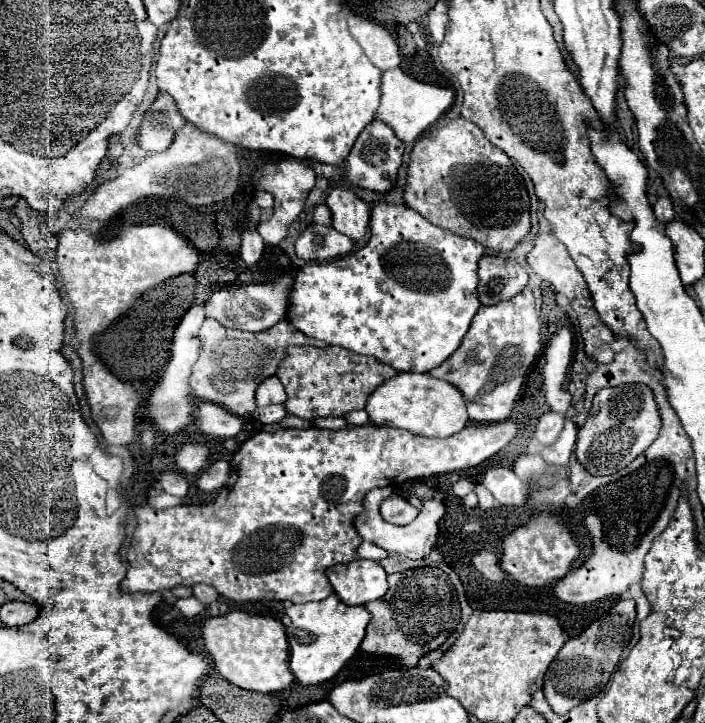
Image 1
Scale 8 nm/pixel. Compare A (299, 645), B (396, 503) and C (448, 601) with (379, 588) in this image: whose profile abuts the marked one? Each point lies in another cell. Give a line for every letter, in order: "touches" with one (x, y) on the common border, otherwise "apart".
A: touches (346, 603)
B: apart
C: touches (383, 593)

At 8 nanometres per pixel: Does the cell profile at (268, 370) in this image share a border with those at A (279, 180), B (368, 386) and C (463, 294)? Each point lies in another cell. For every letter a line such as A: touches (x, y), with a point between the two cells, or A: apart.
A: apart
B: touches (296, 345)
C: touches (305, 334)

